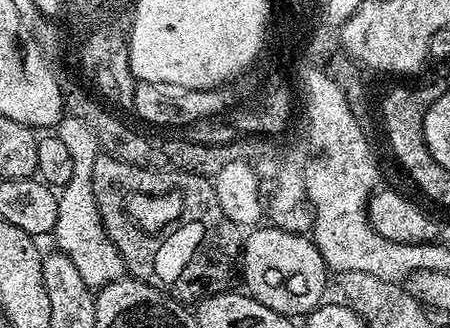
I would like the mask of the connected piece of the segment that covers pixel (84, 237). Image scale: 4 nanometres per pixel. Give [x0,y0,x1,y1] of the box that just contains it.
[52,117,127,291]

